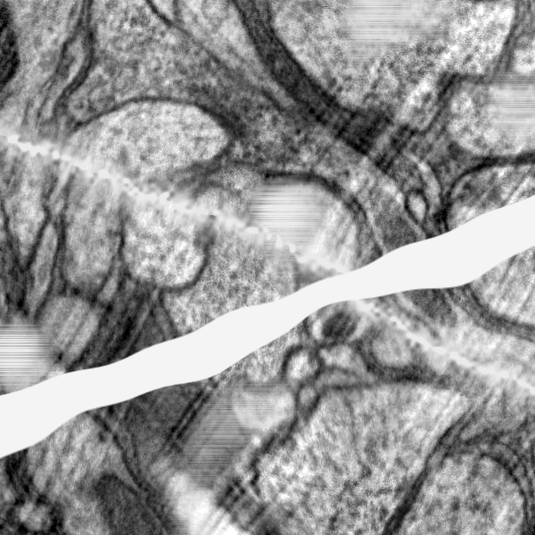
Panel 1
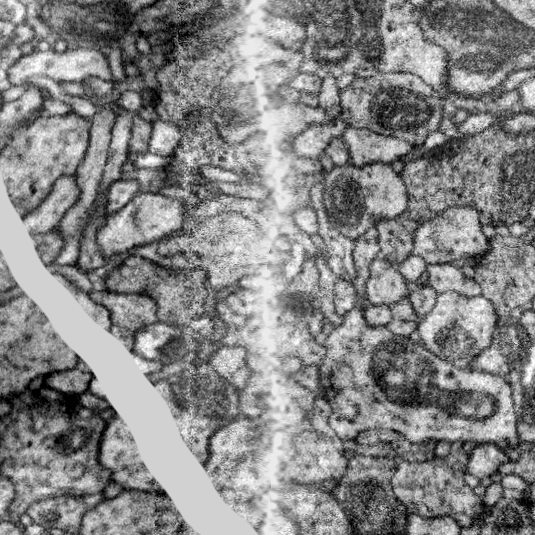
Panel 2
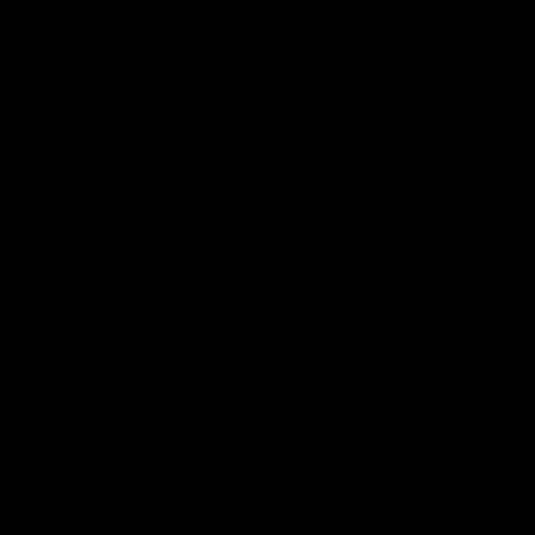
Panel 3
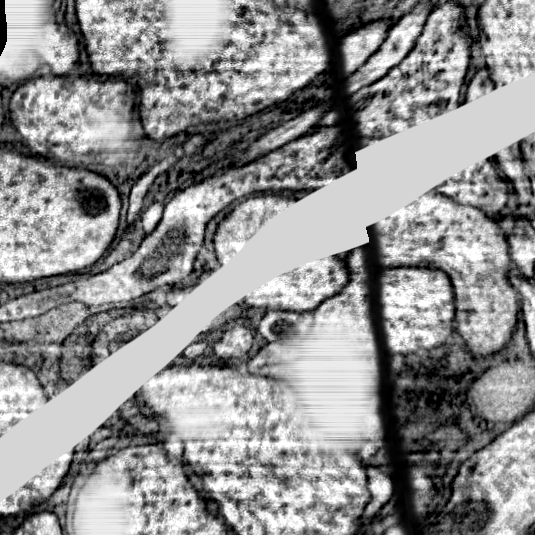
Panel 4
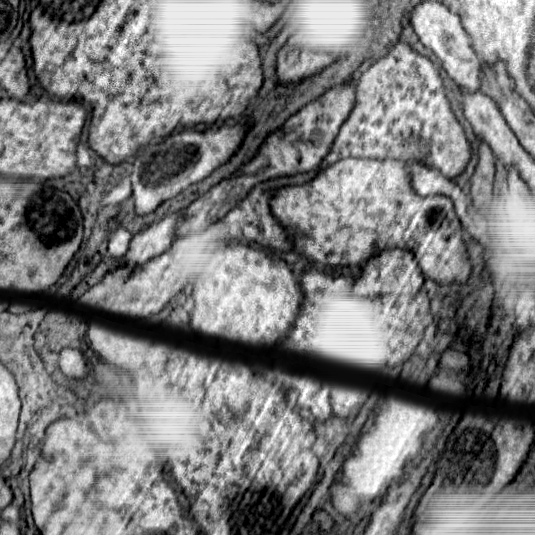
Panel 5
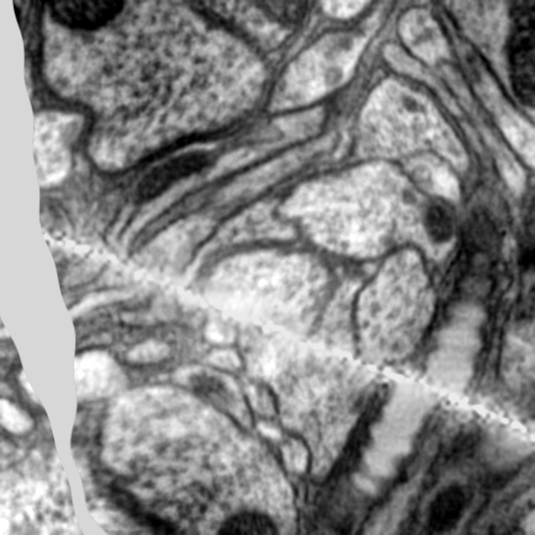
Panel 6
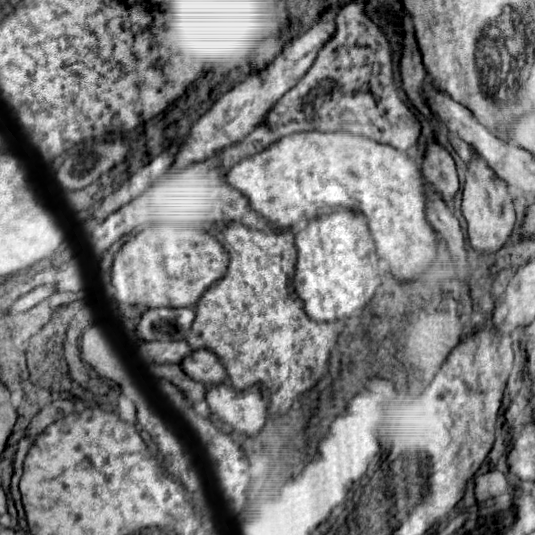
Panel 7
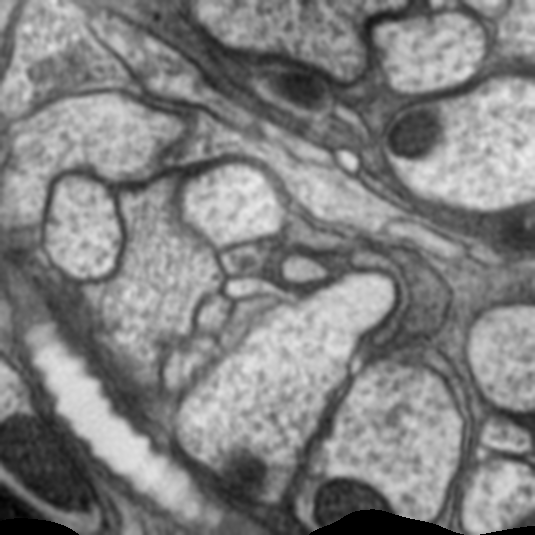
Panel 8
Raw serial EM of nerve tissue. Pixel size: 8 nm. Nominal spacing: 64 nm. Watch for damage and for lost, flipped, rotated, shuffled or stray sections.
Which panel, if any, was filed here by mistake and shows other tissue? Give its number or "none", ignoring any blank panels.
2

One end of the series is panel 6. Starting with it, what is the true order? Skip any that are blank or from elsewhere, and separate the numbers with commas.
6, 5, 8, 7, 4, 1

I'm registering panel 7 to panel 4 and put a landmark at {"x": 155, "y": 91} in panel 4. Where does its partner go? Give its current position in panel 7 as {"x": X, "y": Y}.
{"x": 37, "y": 115}

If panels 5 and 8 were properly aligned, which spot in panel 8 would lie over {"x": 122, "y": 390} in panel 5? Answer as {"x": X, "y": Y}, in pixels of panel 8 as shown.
{"x": 367, "y": 350}

